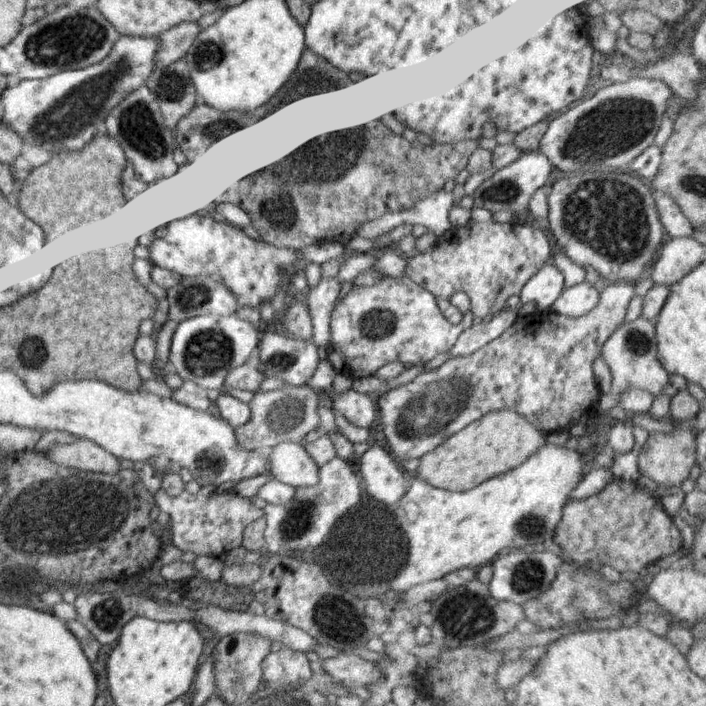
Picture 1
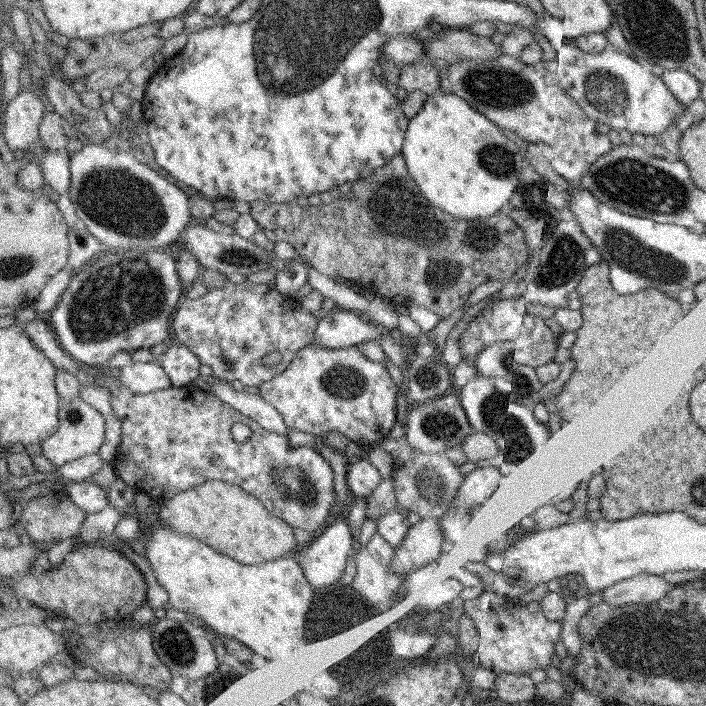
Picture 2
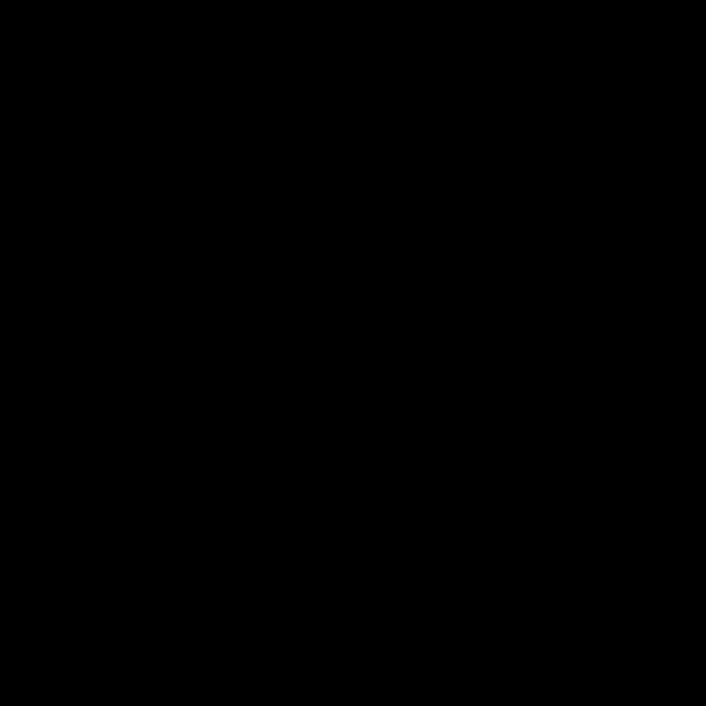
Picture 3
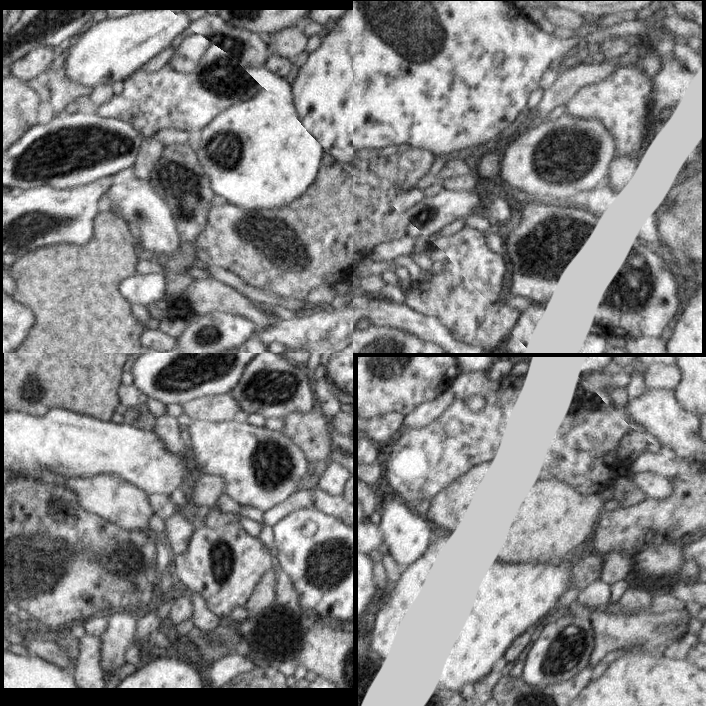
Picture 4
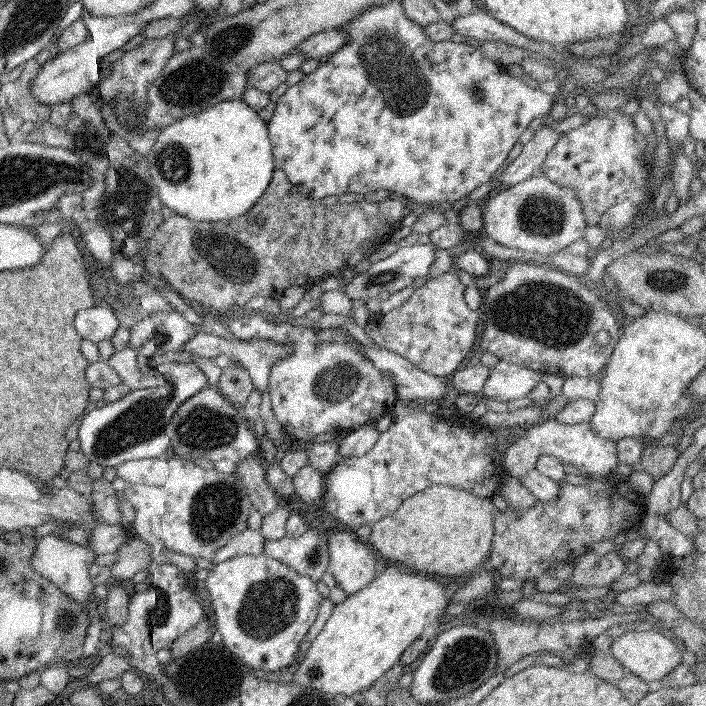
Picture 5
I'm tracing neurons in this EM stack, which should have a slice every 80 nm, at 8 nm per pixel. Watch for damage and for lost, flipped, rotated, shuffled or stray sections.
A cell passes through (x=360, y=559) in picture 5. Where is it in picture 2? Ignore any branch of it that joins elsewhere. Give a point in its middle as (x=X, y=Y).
(x=320, y=563)

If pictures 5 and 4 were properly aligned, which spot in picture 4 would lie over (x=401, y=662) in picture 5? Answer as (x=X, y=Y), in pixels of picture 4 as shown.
(x=509, y=654)

